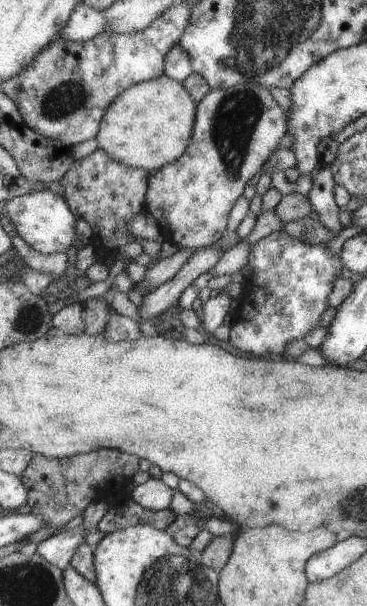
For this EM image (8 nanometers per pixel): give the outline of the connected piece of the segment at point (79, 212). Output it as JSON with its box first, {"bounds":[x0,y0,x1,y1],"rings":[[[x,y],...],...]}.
{"bounds":[58,148,147,250],"rings":[[[96,148],[90,155],[73,159],[72,165],[58,181],[62,197],[76,219],[83,219],[98,235],[100,243],[108,250],[118,250],[130,243],[132,237],[126,231],[126,221],[144,209],[147,188],[146,173],[138,168],[124,167],[112,161],[102,149]]]}

